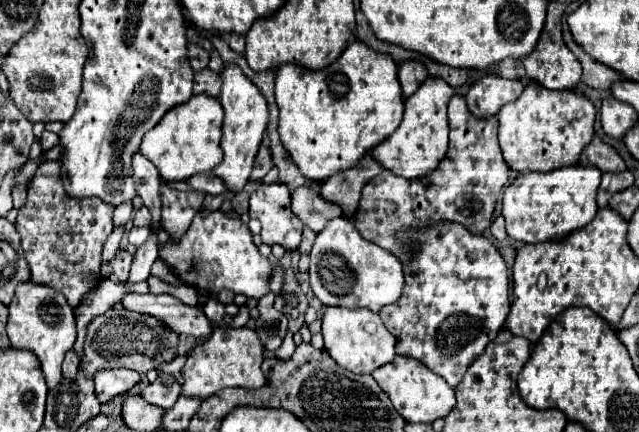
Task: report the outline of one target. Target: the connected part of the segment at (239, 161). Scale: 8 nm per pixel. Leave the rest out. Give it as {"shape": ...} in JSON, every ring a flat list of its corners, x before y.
{"shape":[[224,64,224,68,220,70,220,78,222,78,220,104,224,108,224,126,222,126,224,160,220,162,220,166,214,168,214,174,226,182,228,190,238,192,250,178,256,152,268,128,268,102,262,96,262,92,256,86,252,86,252,82,248,82,248,76,244,76,244,72,236,64]]}

